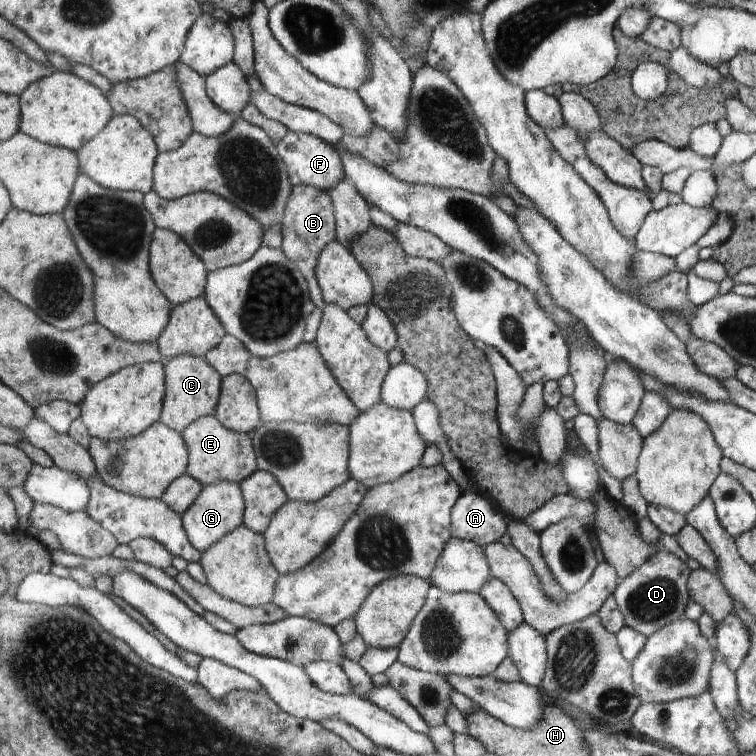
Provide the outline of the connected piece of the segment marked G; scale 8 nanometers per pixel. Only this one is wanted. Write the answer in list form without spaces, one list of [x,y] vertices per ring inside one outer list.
[[[219,481],[204,486],[193,506],[182,515],[182,521],[192,545],[204,553],[224,536],[244,524],[245,511],[246,502],[240,485],[231,481]]]

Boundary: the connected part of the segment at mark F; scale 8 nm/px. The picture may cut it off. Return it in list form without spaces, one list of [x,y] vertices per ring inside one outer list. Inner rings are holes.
[[[288,131],[277,147],[281,158],[285,161],[293,187],[311,185],[322,191],[332,191],[347,178],[347,173],[337,148],[332,144],[327,144],[319,137],[307,133]]]

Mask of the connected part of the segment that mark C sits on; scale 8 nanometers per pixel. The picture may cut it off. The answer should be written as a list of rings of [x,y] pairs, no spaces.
[[[181,355],[164,363],[166,397],[162,420],[173,430],[183,432],[193,422],[207,415],[215,415],[223,392],[224,378],[203,357]]]

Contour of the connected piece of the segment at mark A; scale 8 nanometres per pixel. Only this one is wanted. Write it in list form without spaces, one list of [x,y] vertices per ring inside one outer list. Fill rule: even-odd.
[[[478,490],[464,491],[461,498],[456,502],[452,510],[452,536],[476,542],[484,547],[486,544],[500,541],[502,536],[508,532],[506,517],[496,510],[495,505]]]

